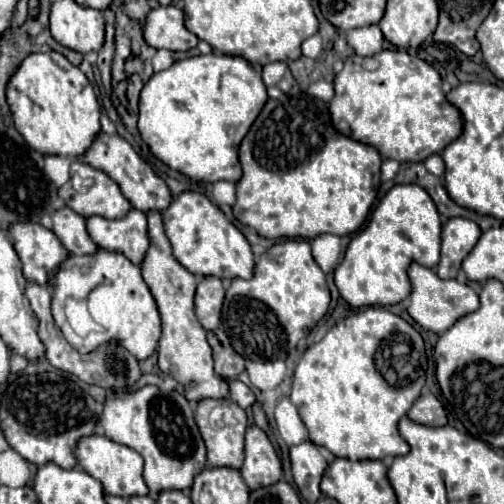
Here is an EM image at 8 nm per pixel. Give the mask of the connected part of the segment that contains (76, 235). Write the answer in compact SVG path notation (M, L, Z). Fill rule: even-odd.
M68 206L54 212L52 216L52 232L60 238L64 248L74 254L74 256L84 256L84 254L94 254L98 246L94 240L90 240L90 234L86 230L86 218L70 210Z

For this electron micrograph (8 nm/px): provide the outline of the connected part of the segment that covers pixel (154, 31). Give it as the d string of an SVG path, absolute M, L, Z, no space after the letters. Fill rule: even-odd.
M158 6L150 10L144 24L144 40L160 50L186 52L198 44L198 38L186 30L184 12L178 6Z

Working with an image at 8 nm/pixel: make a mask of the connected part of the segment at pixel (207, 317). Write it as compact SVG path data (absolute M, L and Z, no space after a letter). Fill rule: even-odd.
M214 276L200 278L196 288L196 316L204 330L214 330L220 326L222 300L224 300L222 280Z

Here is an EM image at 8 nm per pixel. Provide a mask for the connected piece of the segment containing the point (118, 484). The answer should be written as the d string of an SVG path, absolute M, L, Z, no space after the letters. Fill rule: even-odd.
M94 434L94 436L78 440L74 452L78 458L78 466L82 466L92 478L100 480L106 494L112 494L112 496L144 496L144 494L148 494L148 486L142 478L142 456L138 452L134 452L132 448L118 444L106 436Z

